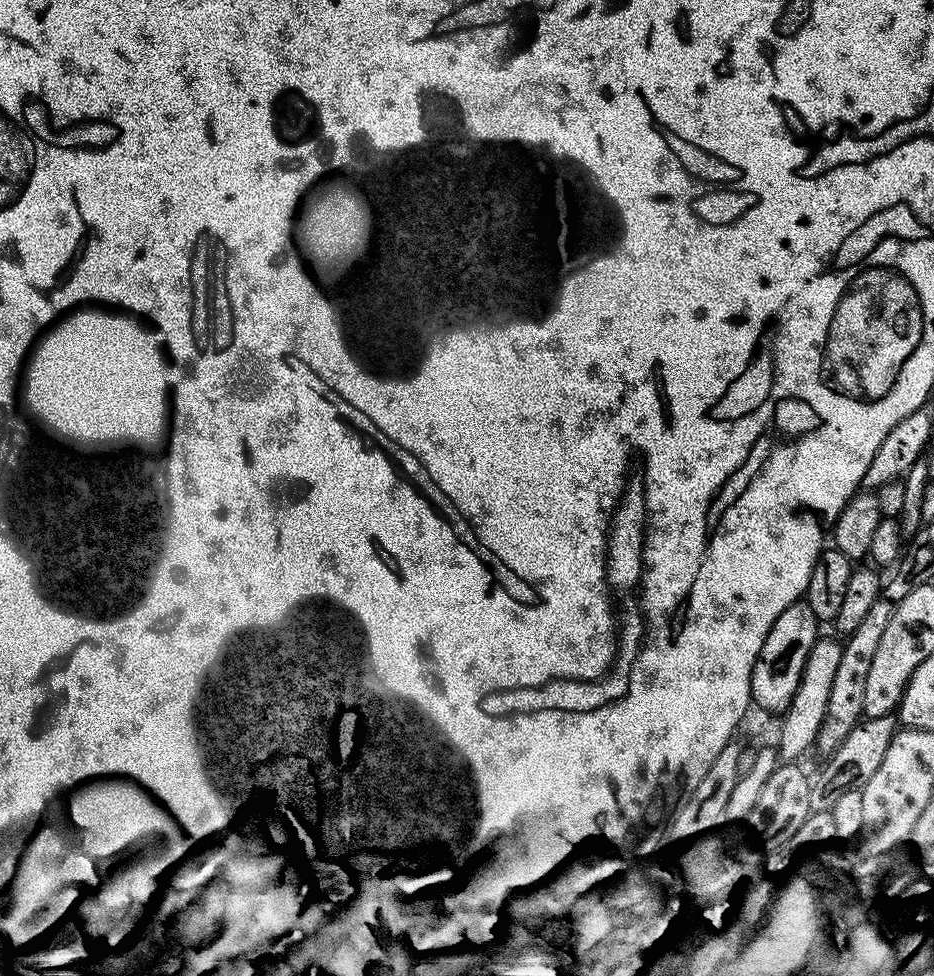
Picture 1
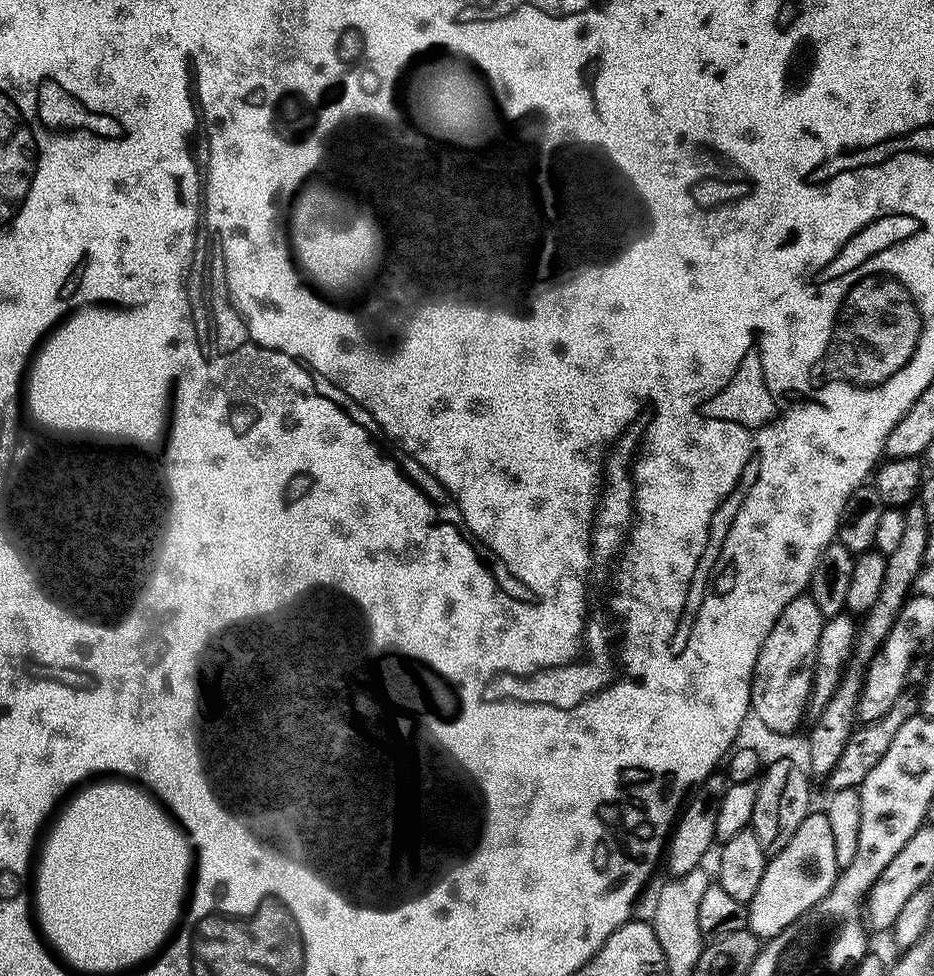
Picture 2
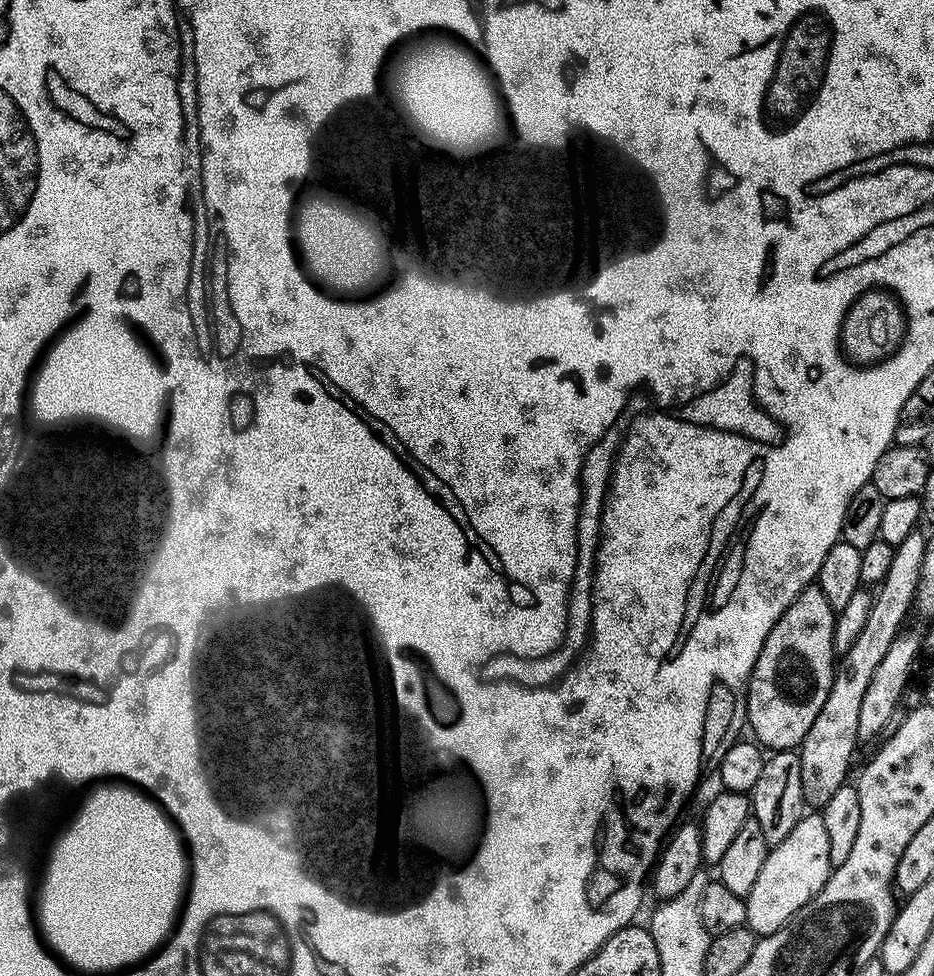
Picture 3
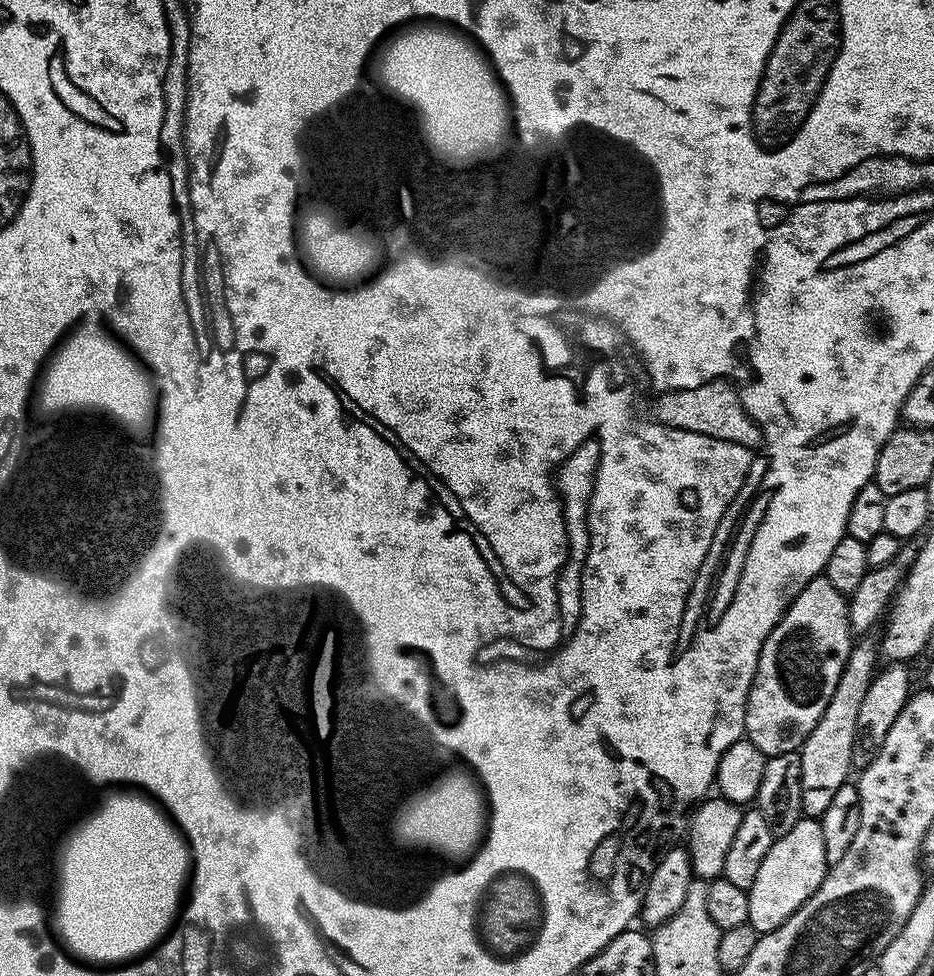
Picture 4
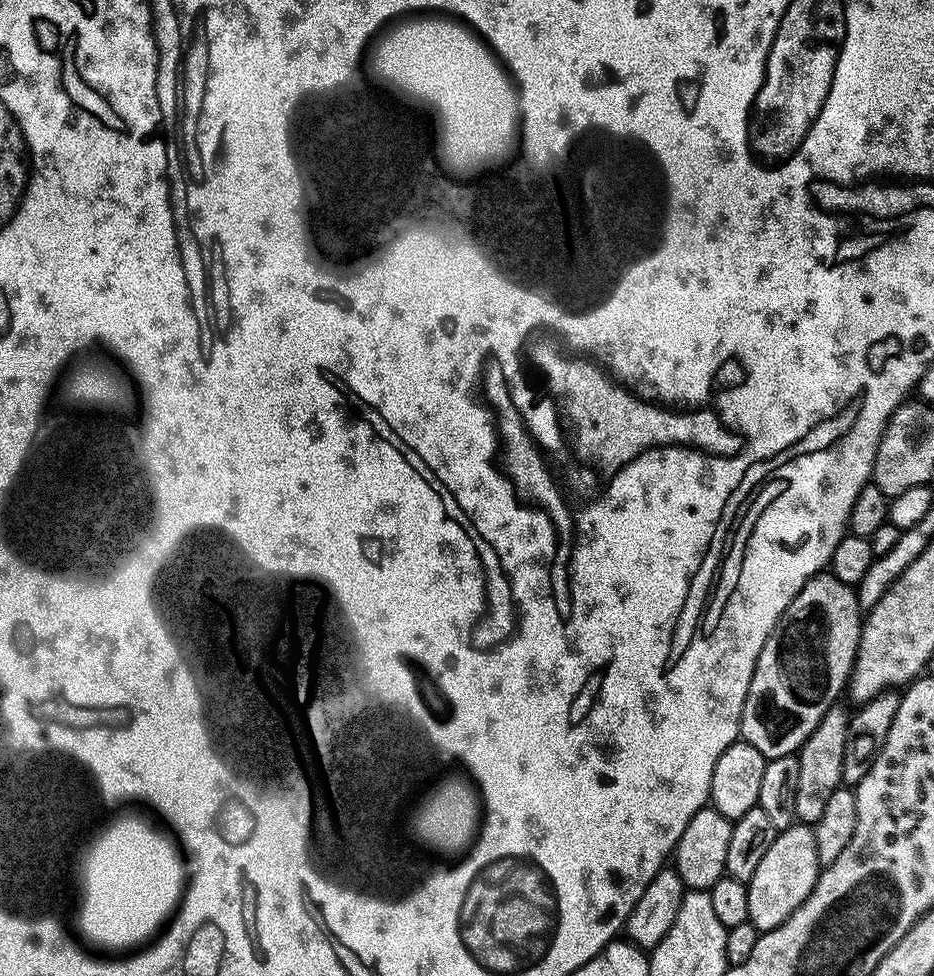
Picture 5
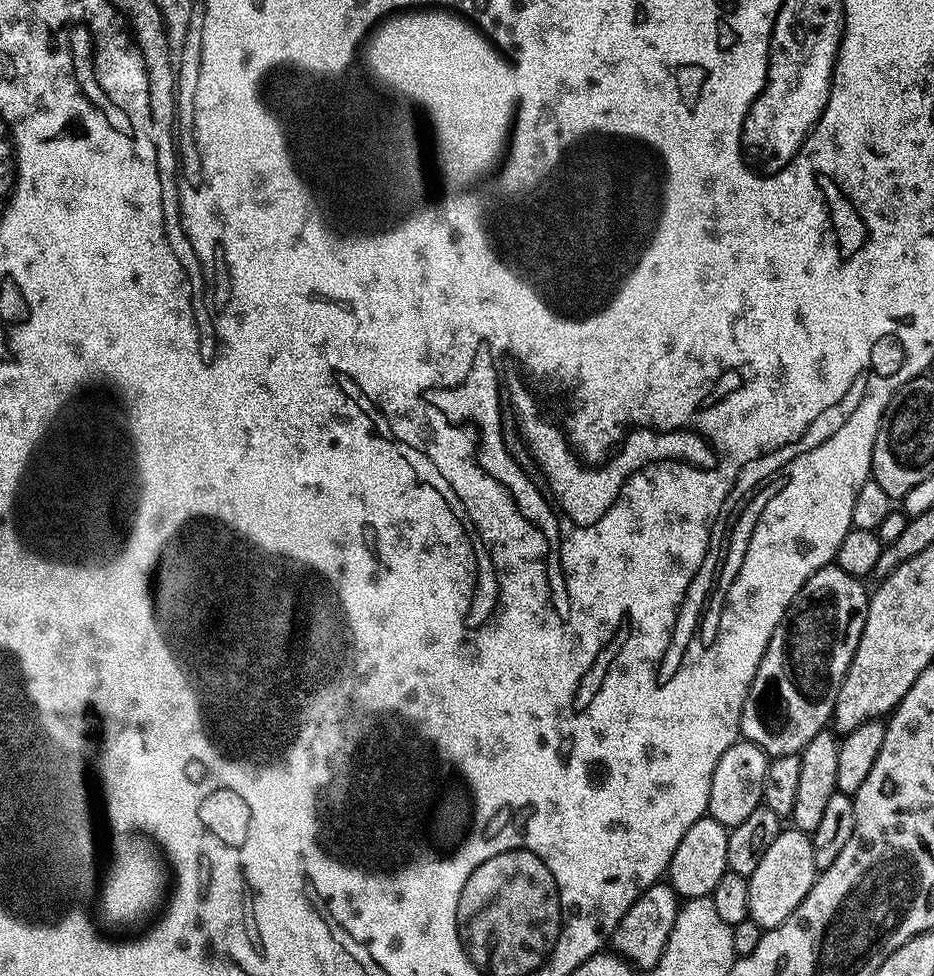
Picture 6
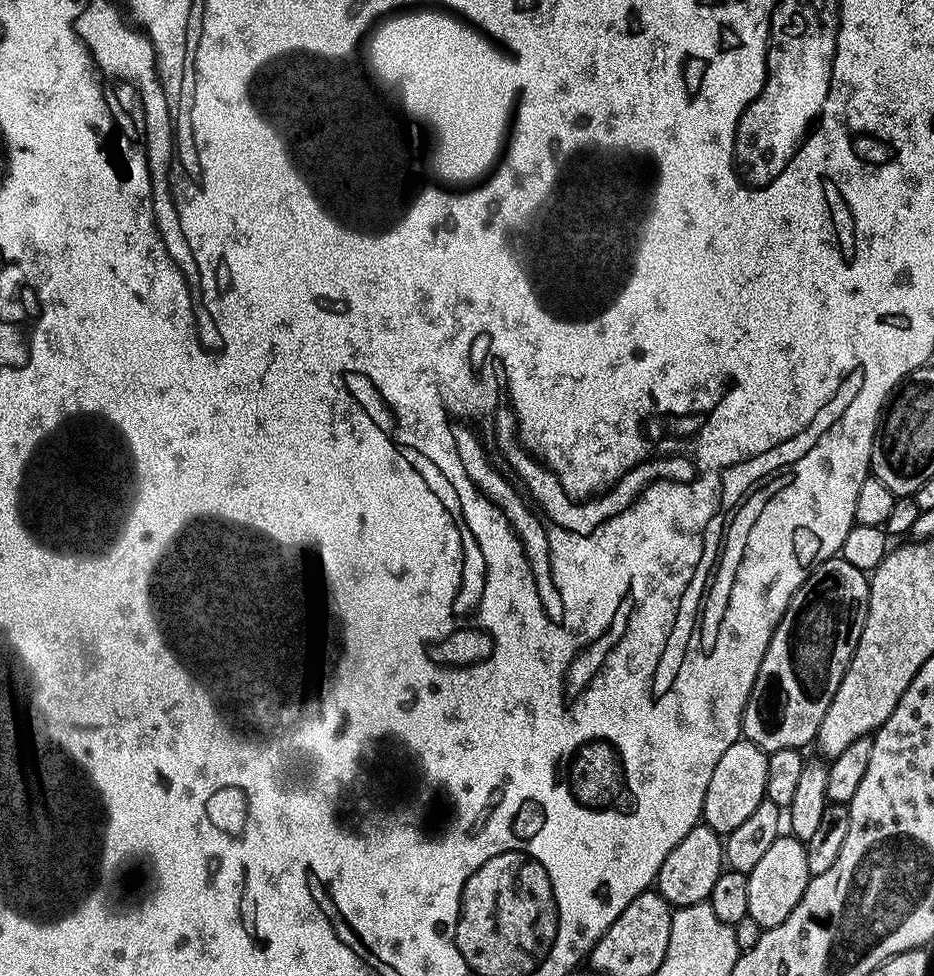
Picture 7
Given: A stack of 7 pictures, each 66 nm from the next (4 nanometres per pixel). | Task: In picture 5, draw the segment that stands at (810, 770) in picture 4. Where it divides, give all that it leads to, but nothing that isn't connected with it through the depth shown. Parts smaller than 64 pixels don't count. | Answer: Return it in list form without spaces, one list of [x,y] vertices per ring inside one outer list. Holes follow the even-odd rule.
[[[842,704],[832,705],[822,718],[822,722],[815,728],[807,742],[798,753],[798,787],[797,805],[795,807],[797,819],[806,825],[814,826],[826,808],[826,799],[834,794],[834,790],[841,787],[843,780],[842,758],[845,754],[846,730],[850,714]]]

